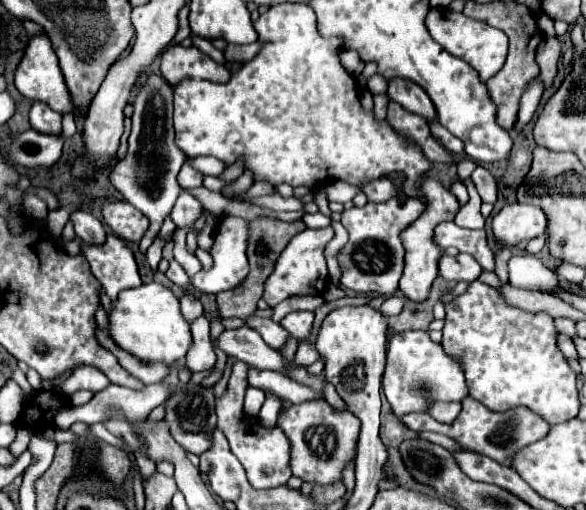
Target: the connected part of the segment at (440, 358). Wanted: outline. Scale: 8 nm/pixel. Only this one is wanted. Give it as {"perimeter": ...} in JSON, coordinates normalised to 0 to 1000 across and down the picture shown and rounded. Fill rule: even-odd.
{"perimeter":[[[693,647],[662,663],[662,710],[652,737],[652,765],[676,816],[724,808],[727,788],[737,784],[788,788],[799,776],[788,718],[761,698],[754,675],[741,675],[730,651],[720,647]]]}

